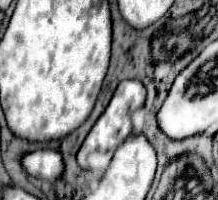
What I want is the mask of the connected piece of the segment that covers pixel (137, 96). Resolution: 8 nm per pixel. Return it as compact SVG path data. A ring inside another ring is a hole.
M121 81L113 93L113 99L89 137L83 141L77 163L87 169L87 157L93 151L115 151L131 135L131 115L145 105L145 85L141 81Z

